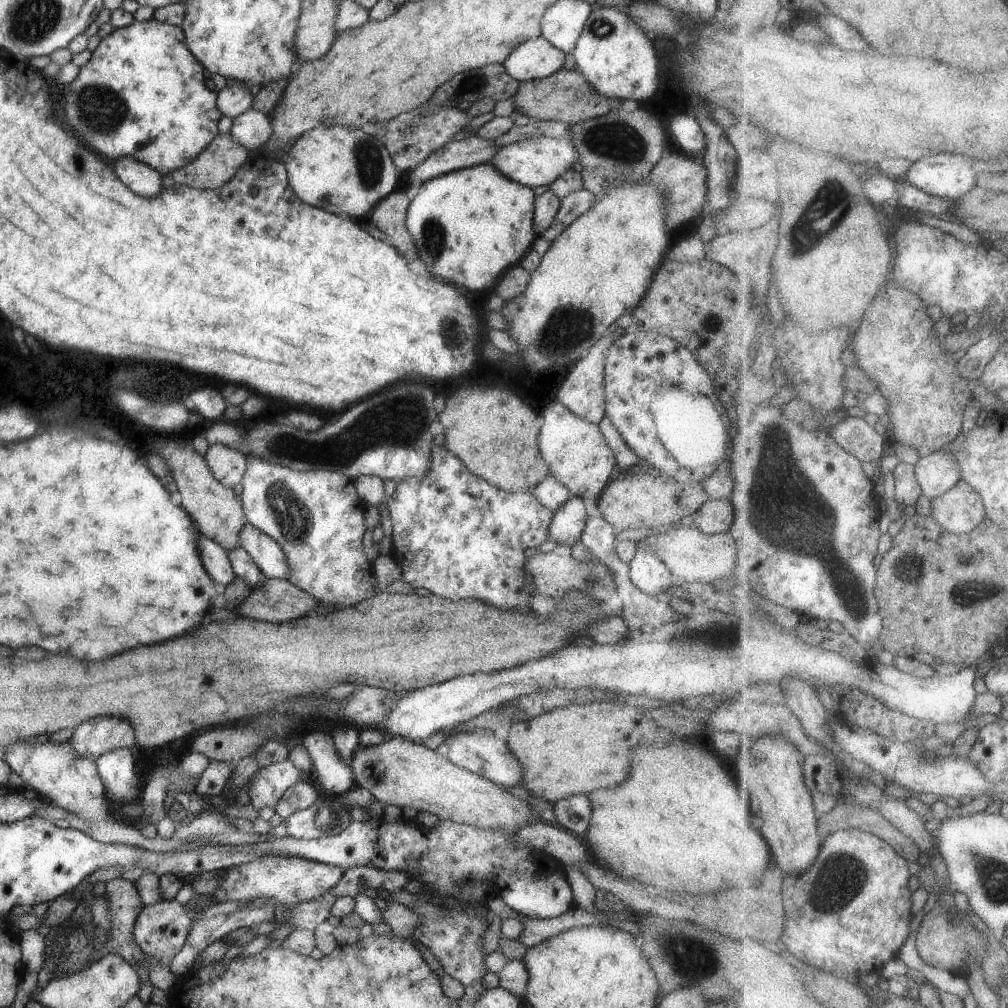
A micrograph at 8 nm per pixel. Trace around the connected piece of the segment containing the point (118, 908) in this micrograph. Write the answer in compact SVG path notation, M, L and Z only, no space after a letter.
M111 879L107 882L105 896L110 902L112 938L105 938L93 962L108 952L118 952L135 968L143 956L143 950L133 935L136 917L143 907L137 888L133 882L126 879Z

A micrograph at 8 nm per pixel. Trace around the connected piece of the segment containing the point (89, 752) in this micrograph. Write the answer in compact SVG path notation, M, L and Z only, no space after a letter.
M119 716L92 718L76 727L70 740L77 755L95 759L108 751L132 747L137 742L135 728L129 720Z

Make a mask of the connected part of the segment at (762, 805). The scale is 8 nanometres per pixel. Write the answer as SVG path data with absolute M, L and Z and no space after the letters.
M768 733L761 739L755 739L751 751L742 749L741 753L736 755L736 762L734 762L736 786L742 786L742 790L748 790L748 786L752 788L756 818L762 832L771 844L776 860L781 864L786 875L806 872L821 855L824 844L822 838L820 838L820 830L818 830L822 818L820 814L816 814L815 796L807 783L805 763L806 756L793 740L790 740L787 736L775 735L774 733Z

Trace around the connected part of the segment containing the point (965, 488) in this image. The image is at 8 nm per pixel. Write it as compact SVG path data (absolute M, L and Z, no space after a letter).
M960 481L950 492L931 501L932 516L959 535L975 531L989 517L984 496L968 481Z

